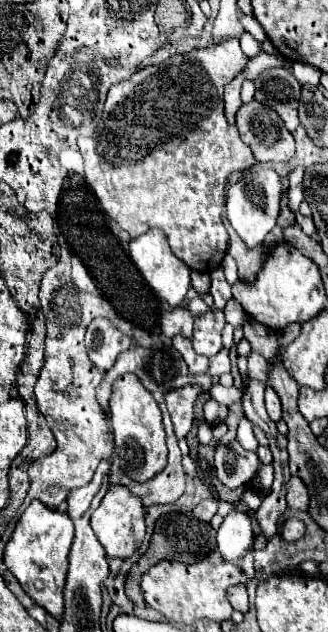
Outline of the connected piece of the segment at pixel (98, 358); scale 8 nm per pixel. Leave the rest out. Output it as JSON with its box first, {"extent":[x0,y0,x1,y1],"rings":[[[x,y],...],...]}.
{"extent":[85,318,133,370],"rings":[[[95,318],[85,336],[85,348],[89,360],[95,364],[95,368],[109,370],[117,356],[125,350],[129,350],[133,340],[125,336],[121,330],[117,330],[107,318]]]}

